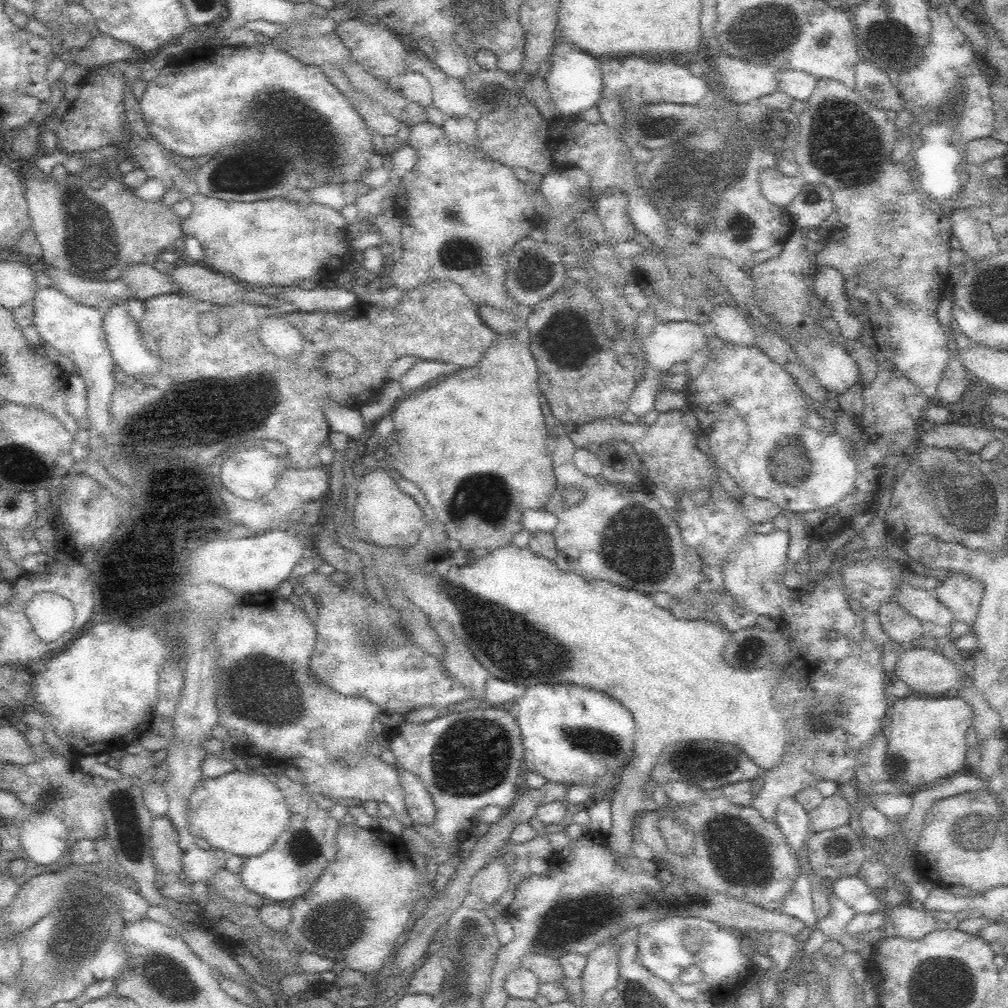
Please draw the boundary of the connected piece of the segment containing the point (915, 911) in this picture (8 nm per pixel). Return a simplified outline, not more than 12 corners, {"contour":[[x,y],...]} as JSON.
{"contour":[[918,904],[888,908],[896,936],[920,940],[940,928]]}

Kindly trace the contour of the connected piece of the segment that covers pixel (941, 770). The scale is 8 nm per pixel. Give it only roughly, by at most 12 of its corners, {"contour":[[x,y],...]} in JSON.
{"contour":[[908,696],[890,710],[898,786],[966,770],[974,708]]}

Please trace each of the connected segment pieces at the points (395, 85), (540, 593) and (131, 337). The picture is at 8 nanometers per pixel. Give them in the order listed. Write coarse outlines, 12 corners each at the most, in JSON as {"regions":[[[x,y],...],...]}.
{"regions":[[[400,72],[388,88],[424,108],[434,104],[426,76]],[[514,544],[372,566],[492,676],[588,686],[636,724],[608,846],[630,862],[664,748],[782,764],[784,668]],[[128,302],[104,314],[116,370],[154,374],[160,360],[144,348]]]}

